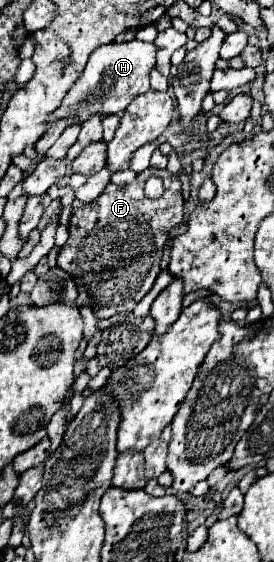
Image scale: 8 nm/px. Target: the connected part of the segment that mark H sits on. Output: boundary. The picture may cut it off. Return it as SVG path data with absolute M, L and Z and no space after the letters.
M130 41L130 43L108 43L92 51L84 73L68 91L60 107L48 117L48 123L60 119L78 119L84 123L92 115L116 115L122 113L134 97L146 93L150 89L150 69L156 63L156 45L144 41Z

